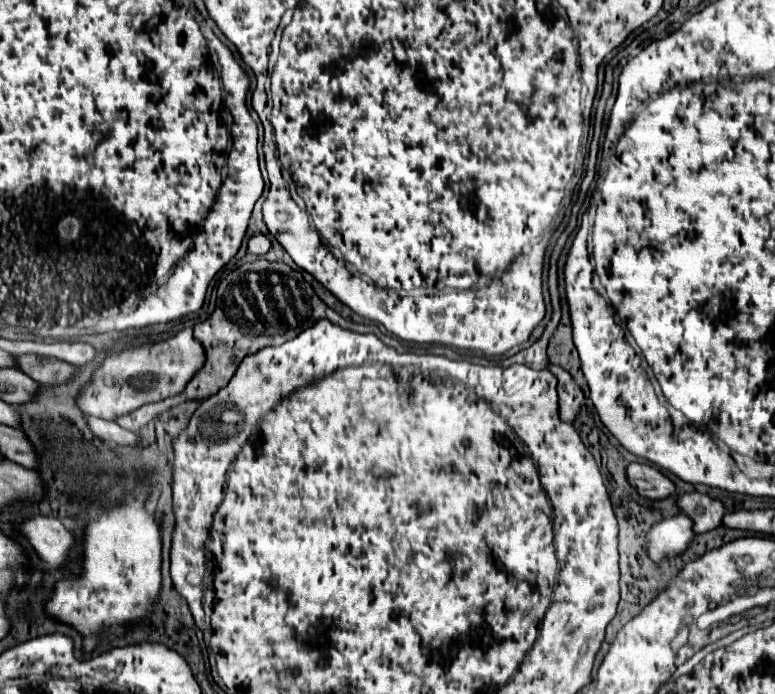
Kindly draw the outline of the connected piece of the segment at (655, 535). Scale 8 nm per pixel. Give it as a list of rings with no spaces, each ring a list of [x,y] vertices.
[[[684,513],[666,517],[648,535],[648,555],[656,563],[664,557],[674,557],[686,549],[692,537],[692,521]]]

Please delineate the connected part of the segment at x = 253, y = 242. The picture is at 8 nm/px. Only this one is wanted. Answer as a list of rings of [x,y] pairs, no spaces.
[[[256,233],[256,235],[250,237],[250,241],[248,241],[248,251],[250,251],[250,253],[254,253],[254,255],[264,255],[268,249],[270,249],[270,241],[268,241],[266,235]]]

